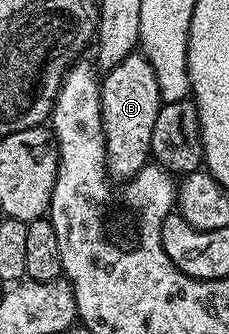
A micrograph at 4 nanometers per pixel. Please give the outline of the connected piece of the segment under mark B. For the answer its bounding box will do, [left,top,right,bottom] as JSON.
[100,52,163,178]

